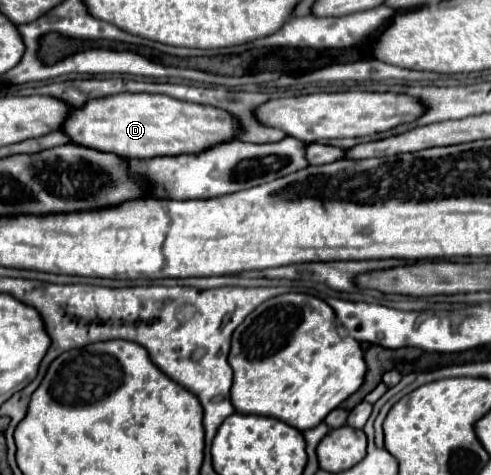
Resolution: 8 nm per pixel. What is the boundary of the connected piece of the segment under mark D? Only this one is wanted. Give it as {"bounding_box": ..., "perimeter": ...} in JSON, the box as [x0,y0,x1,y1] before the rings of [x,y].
{"bounding_box":[61,92,239,158],"perimeter":[[[121,92],[87,100],[81,108],[75,108],[75,114],[67,118],[67,126],[63,126],[61,132],[77,146],[111,152],[123,158],[153,158],[203,152],[207,146],[233,138],[239,132],[239,126],[231,114],[213,106],[181,102],[165,94]]]}

